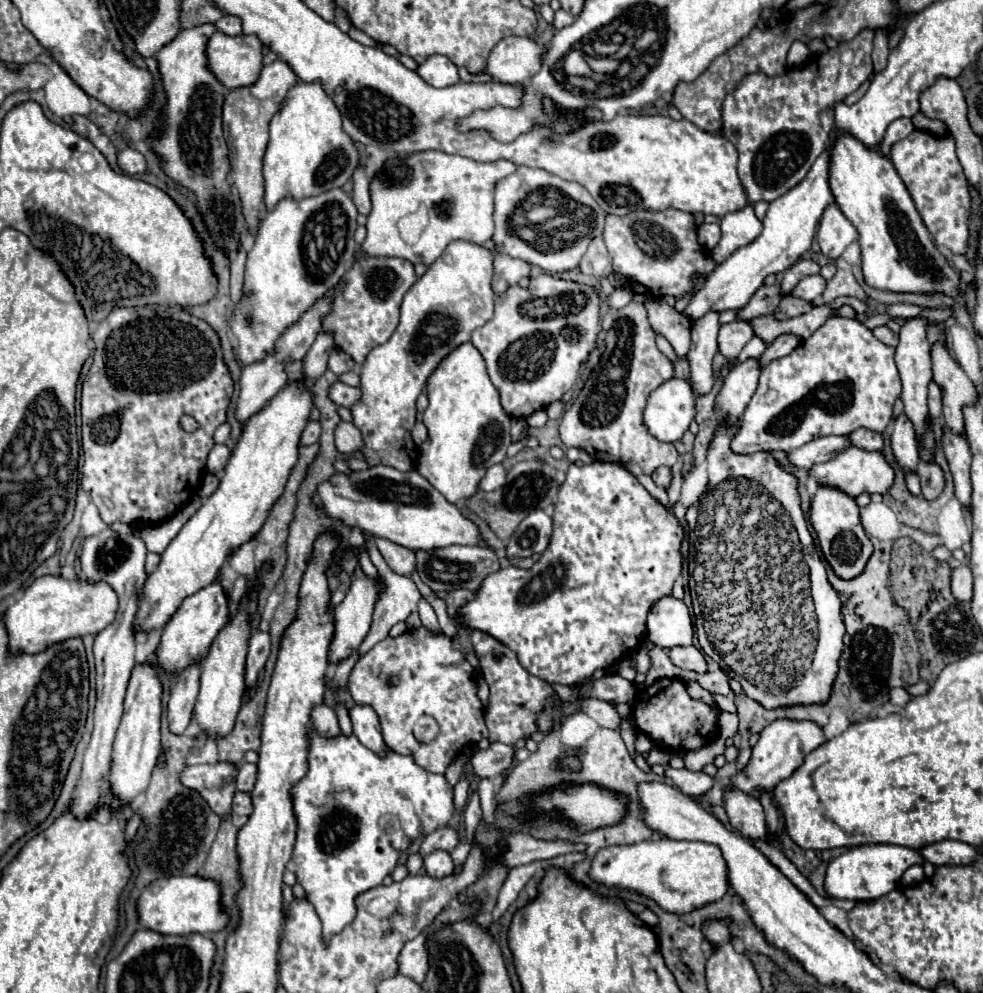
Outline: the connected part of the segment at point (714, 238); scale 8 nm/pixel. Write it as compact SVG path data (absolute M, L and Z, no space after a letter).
M700 224L698 226L698 240L706 250L712 250L720 242L720 226L718 224Z

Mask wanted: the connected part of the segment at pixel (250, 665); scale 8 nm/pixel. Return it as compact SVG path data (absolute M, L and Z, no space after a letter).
M252 632L250 636L250 648L248 648L248 658L246 658L246 690L256 686L258 672L264 666L266 658L270 656L270 634L266 632Z

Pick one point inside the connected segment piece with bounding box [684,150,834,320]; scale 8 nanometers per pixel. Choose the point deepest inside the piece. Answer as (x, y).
(790, 224)

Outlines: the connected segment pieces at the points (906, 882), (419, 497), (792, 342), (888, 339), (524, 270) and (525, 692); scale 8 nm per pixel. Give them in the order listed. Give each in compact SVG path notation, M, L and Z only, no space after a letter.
M914 864L912 868L908 868L908 872L904 872L900 884L902 884L902 888L910 888L910 886L920 884L920 880L924 880L924 870L922 870L922 866Z
M372 466L344 476L336 472L328 482L320 484L314 504L322 506L330 518L342 520L346 526L358 526L368 536L380 536L414 552L446 548L452 544L484 546L478 526L466 518L454 504L448 504L424 476L414 468L408 472L392 466Z
M782 334L782 336L778 336L778 338L766 348L766 352L760 356L760 364L766 366L768 362L790 354L800 342L802 342L802 340L800 340L796 334Z
M878 326L878 328L872 330L872 334L874 334L880 342L884 342L884 344L888 344L888 346L892 346L892 348L898 344L898 334L894 334L888 326Z
M496 256L494 258L494 280L492 290L502 294L508 286L520 282L520 278L530 276L532 266L526 260L512 260L512 256Z
M472 630L470 640L480 660L484 680L490 686L490 706L486 710L486 726L490 730L490 742L516 744L520 738L532 736L536 732L536 712L544 708L544 700L548 700L548 696L556 696L554 688L548 682L530 676L520 666L516 652L512 652L506 644L498 642L486 632Z

